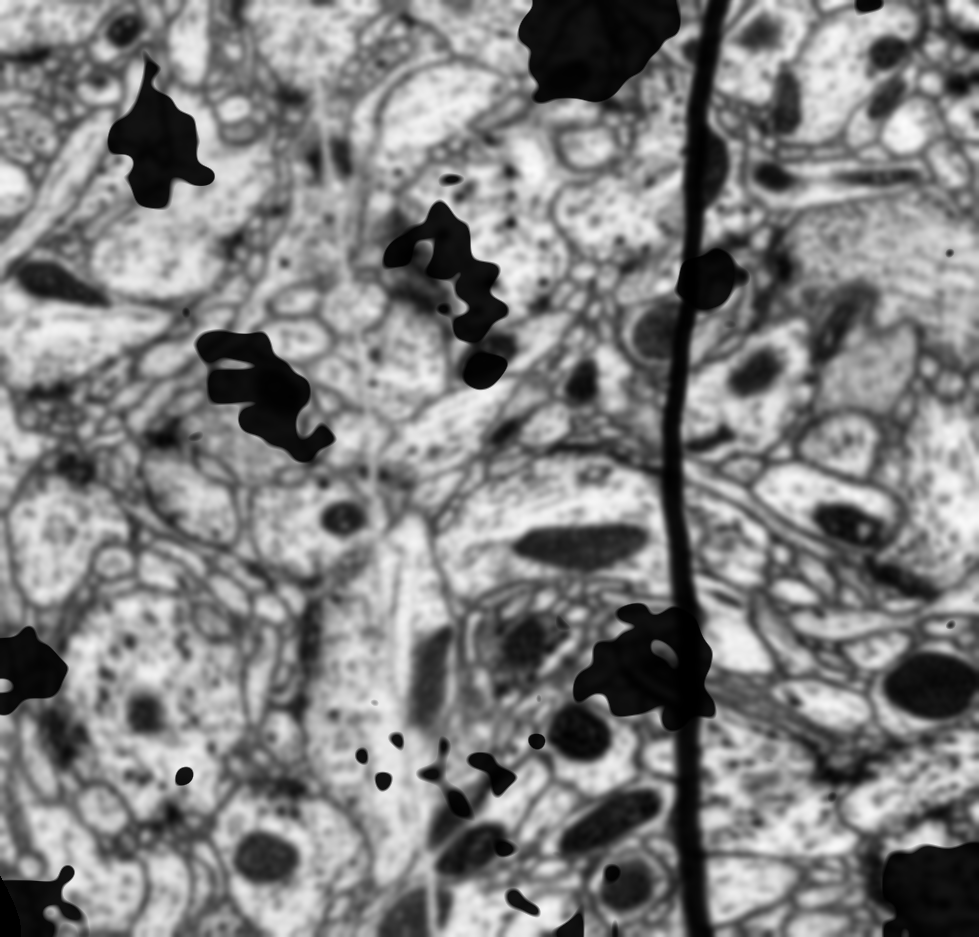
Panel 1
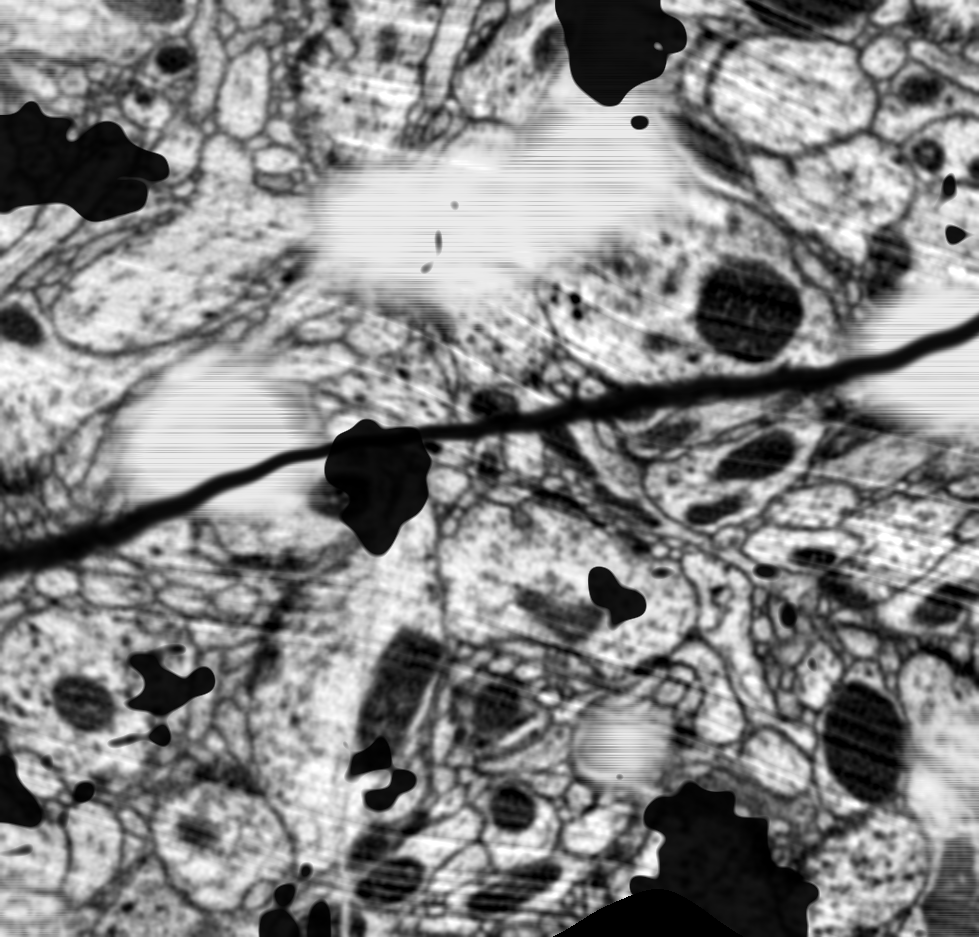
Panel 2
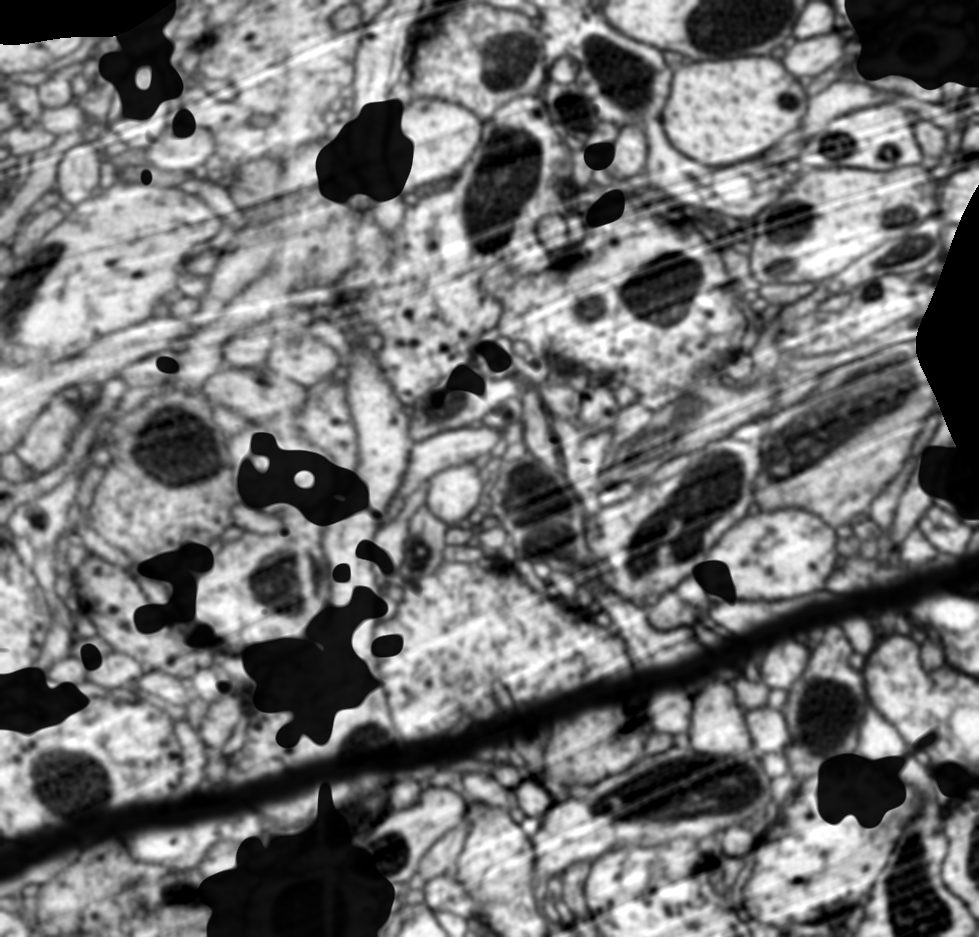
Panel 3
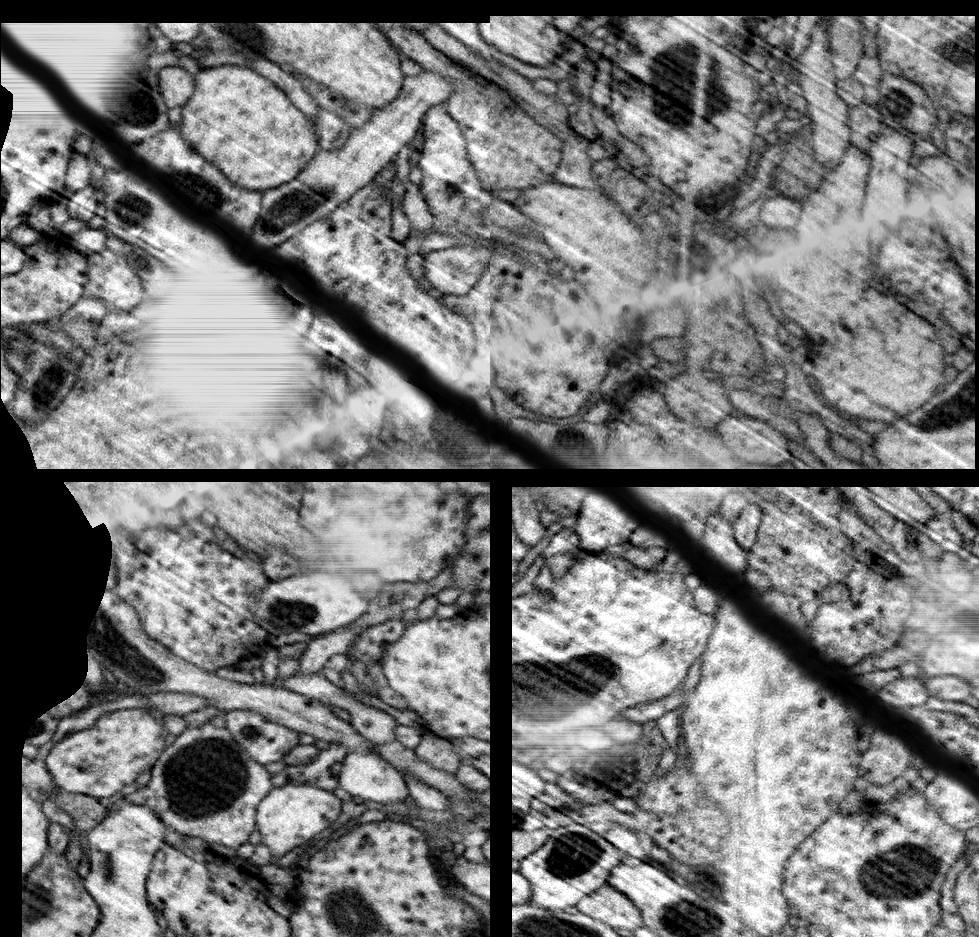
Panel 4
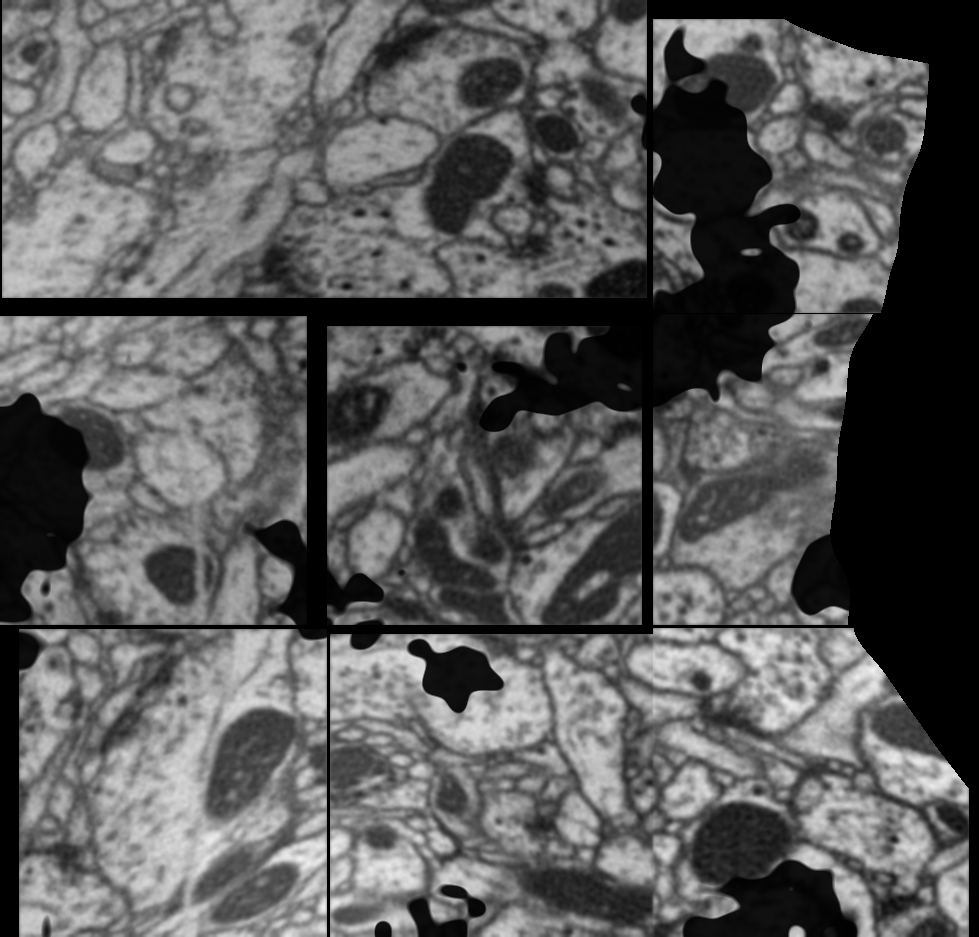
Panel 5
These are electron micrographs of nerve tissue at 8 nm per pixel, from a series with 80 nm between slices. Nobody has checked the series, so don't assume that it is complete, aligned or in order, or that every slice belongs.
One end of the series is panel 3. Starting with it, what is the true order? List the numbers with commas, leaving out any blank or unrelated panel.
3, 5, 2, 1, 4

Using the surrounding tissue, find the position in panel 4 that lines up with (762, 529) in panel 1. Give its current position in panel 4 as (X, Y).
(348, 642)

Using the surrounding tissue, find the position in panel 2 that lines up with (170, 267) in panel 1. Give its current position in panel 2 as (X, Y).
(149, 311)

